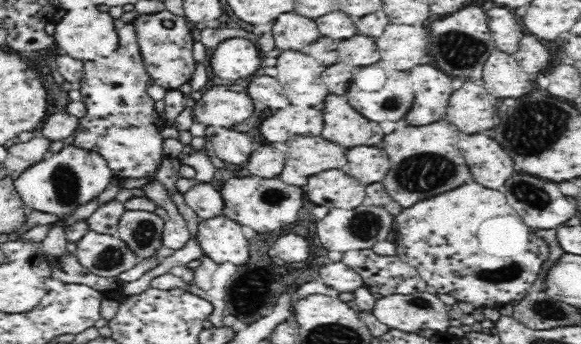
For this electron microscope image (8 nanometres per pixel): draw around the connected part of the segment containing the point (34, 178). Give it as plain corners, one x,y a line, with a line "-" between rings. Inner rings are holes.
73,144
32,165
16,181
16,191
27,210
50,213
58,217
72,215
80,205
97,199
111,180
115,179
107,160
99,153
75,147

